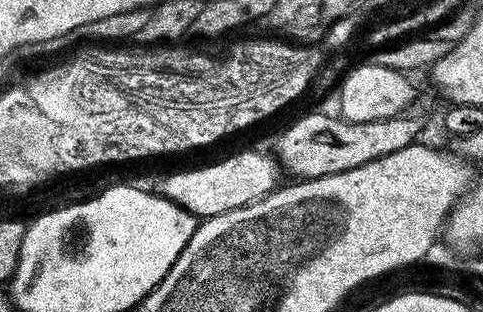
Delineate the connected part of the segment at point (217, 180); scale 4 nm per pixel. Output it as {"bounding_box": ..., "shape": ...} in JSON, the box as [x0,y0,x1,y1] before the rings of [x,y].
{"bounding_box":[160,152,280,218],"shape":[[[238,152],[235,156],[226,156],[223,160],[216,161],[215,164],[206,164],[203,168],[190,168],[187,172],[174,172],[171,176],[164,177],[160,192],[172,203],[187,208],[195,218],[205,218],[224,214],[228,210],[243,208],[254,200],[264,198],[279,187],[278,172],[280,173],[280,165],[273,155],[265,156],[262,152]]]}

